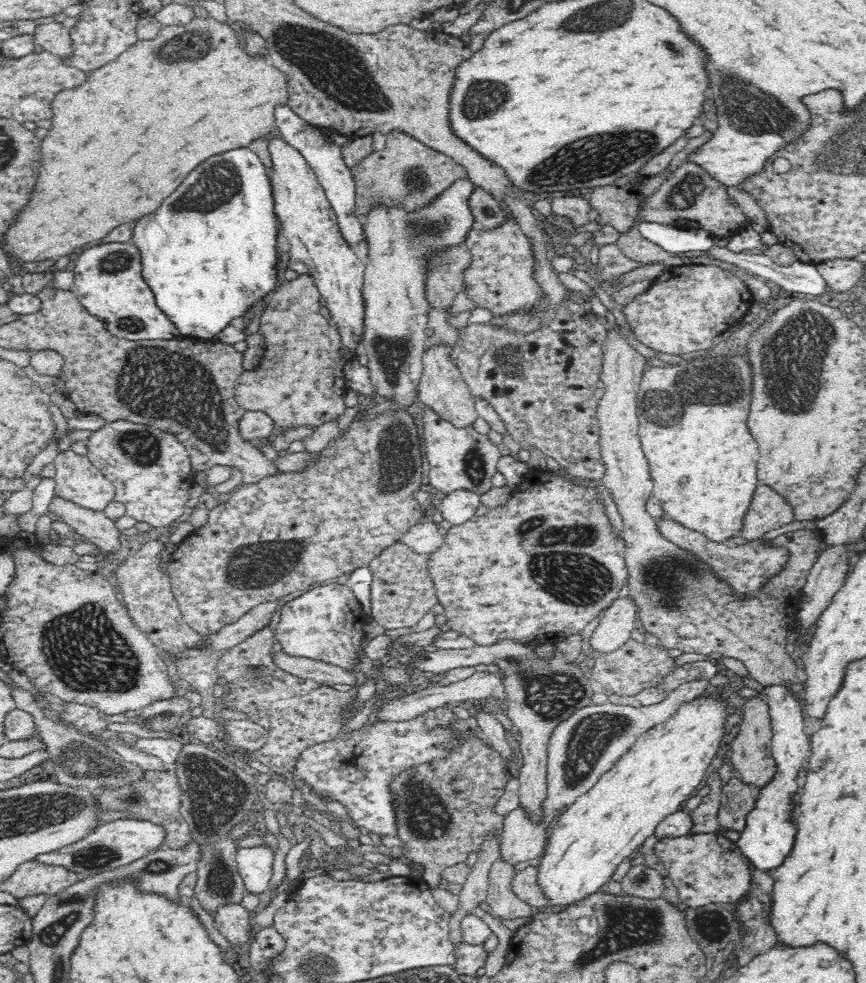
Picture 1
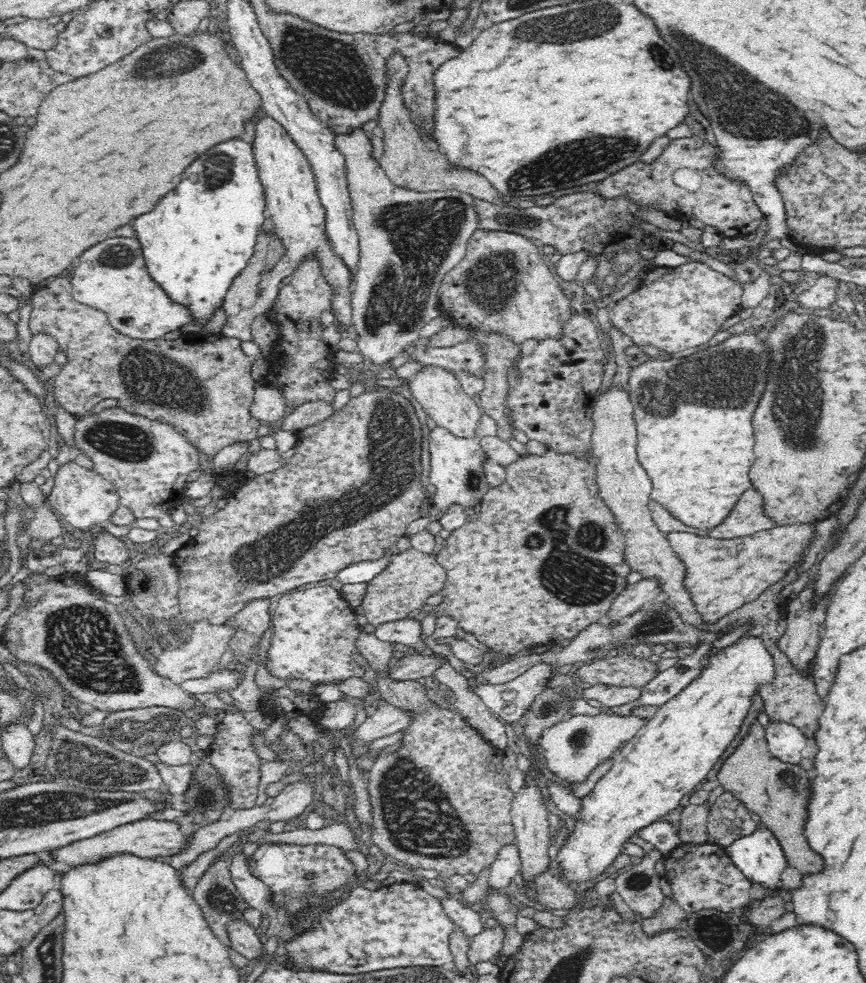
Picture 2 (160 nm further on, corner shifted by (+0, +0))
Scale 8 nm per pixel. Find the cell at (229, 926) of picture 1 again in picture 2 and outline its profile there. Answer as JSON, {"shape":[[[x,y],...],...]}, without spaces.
{"shape":[[[243,916],[230,920],[226,930],[231,943],[230,947],[235,952],[249,960],[256,960],[263,954],[263,945],[256,935],[256,929]]]}

